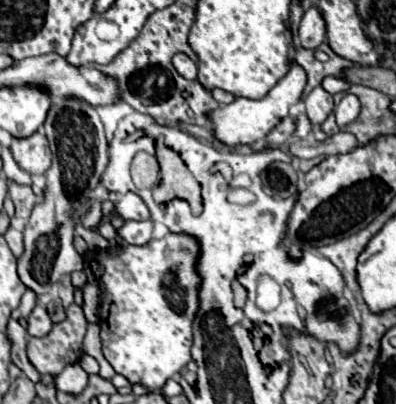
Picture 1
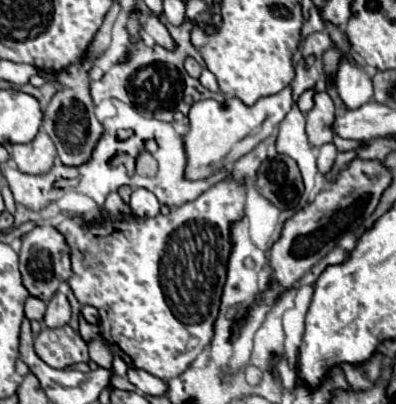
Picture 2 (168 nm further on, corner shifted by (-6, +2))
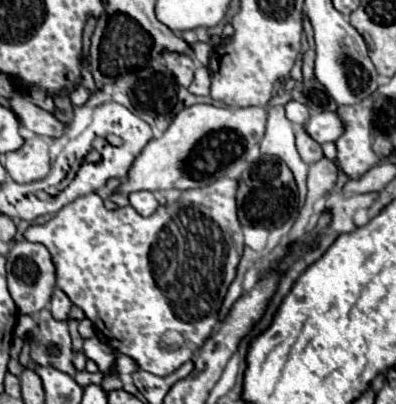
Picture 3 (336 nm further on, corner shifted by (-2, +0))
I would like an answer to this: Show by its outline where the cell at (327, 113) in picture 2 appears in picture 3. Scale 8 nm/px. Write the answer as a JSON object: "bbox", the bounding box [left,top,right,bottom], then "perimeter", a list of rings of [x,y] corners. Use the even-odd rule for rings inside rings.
{"bbox":[296,126,324,164],"perimeter":[[[296,126],[296,148],[306,164],[312,164],[324,156],[322,146],[318,142],[314,142],[314,138],[310,138],[310,134],[306,134],[304,126]]]}

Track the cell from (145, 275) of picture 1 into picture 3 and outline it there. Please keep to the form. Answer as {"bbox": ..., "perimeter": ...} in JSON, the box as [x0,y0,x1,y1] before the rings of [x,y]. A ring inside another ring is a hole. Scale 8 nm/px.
{"bbox":[24,178,244,376],"perimeter":[[[220,178],[218,182],[212,182],[210,186],[202,186],[196,190],[186,190],[180,196],[180,204],[168,204],[168,206],[158,206],[158,210],[152,216],[140,216],[132,206],[124,206],[124,208],[116,208],[116,210],[108,210],[104,206],[104,200],[98,194],[88,194],[82,196],[74,202],[70,202],[68,206],[64,206],[58,214],[54,214],[52,220],[48,220],[46,224],[34,224],[28,226],[24,232],[24,238],[30,242],[42,242],[50,254],[52,260],[56,264],[56,286],[66,292],[66,296],[72,300],[74,306],[78,306],[86,318],[90,318],[96,326],[96,334],[100,340],[104,340],[114,352],[118,354],[126,354],[130,356],[138,370],[146,370],[152,372],[156,376],[170,376],[174,370],[178,370],[184,362],[192,360],[194,354],[202,348],[202,344],[206,342],[206,338],[210,338],[214,324],[218,322],[218,308],[226,296],[226,290],[230,286],[230,282],[236,276],[236,266],[242,258],[242,250],[244,250],[244,236],[242,236],[242,226],[238,222],[238,206],[236,206],[236,192],[238,192],[238,178]],[[166,332],[178,332],[182,336],[182,344],[178,348],[168,346],[164,342],[164,334]]]}

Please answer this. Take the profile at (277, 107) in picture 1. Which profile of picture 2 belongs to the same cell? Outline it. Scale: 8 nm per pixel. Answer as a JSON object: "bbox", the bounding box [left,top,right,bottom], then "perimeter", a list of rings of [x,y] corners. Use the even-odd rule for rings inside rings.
{"bbox":[182,88,292,180],"perimeter":[[[284,88],[274,96],[266,96],[258,100],[254,106],[244,106],[238,98],[226,96],[222,102],[218,100],[200,100],[194,102],[188,112],[188,132],[182,136],[184,152],[186,152],[186,170],[184,176],[188,180],[204,180],[210,178],[216,170],[234,164],[240,156],[248,154],[260,142],[274,134],[276,126],[282,122],[282,116],[290,110],[292,90]]]}

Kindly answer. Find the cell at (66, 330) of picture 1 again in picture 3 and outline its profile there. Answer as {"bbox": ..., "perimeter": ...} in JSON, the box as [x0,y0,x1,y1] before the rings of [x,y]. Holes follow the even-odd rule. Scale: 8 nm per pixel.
{"bbox":[30,310,76,376],"perimeter":[[[42,310],[38,314],[38,334],[32,338],[30,348],[32,362],[40,366],[52,366],[70,376],[76,374],[76,368],[72,364],[74,352],[70,344],[68,324],[50,318],[48,310]]]}

